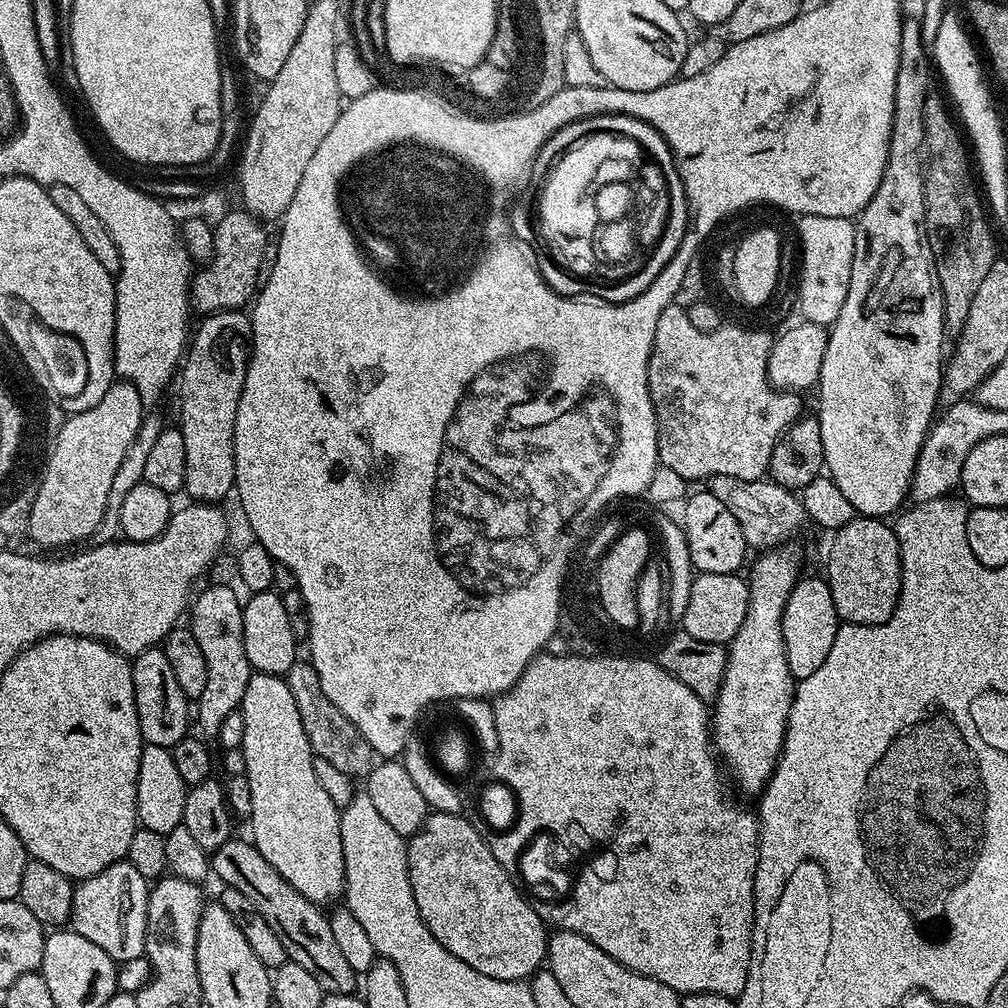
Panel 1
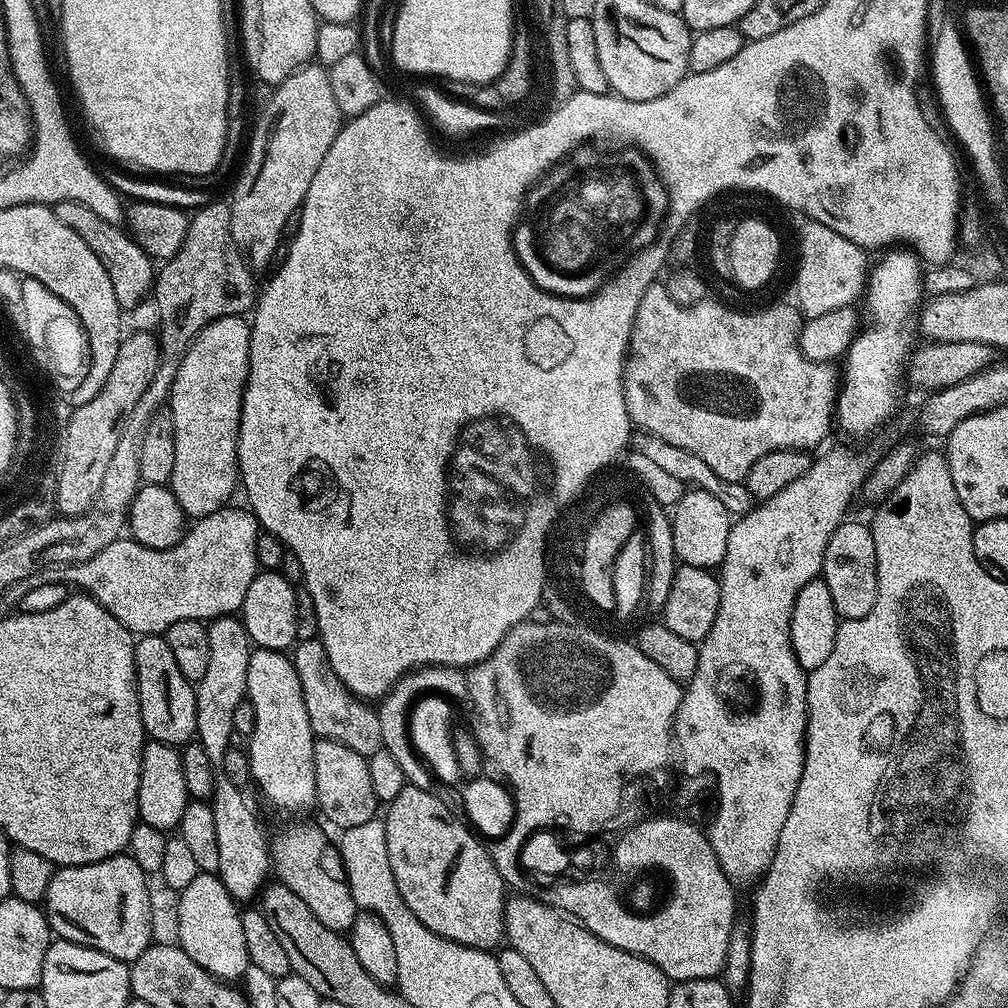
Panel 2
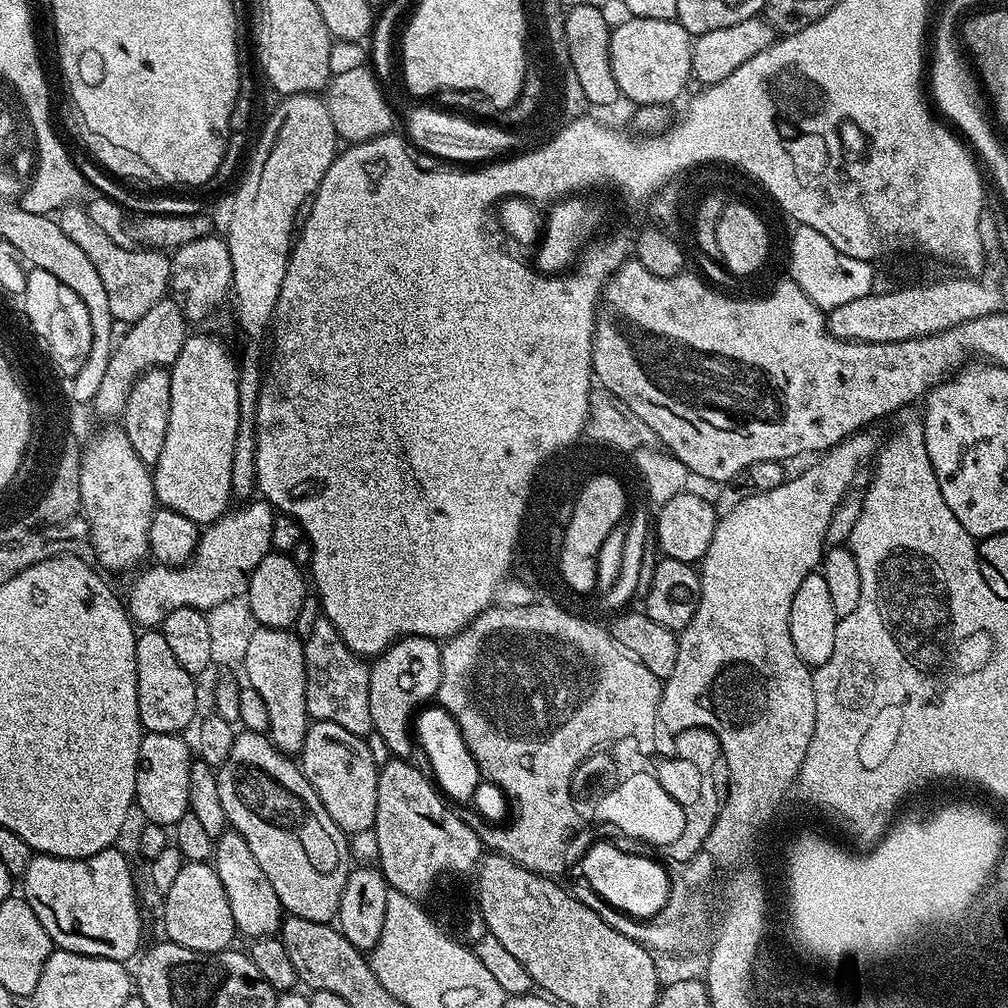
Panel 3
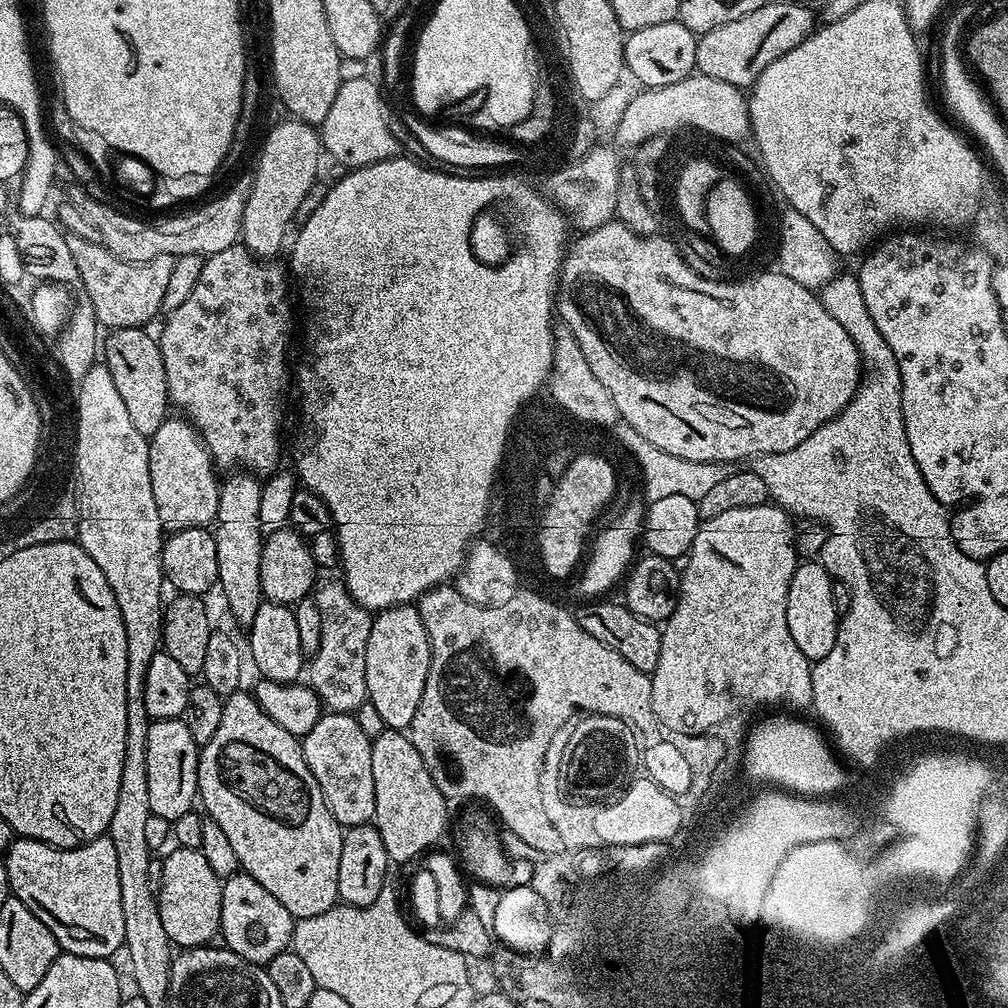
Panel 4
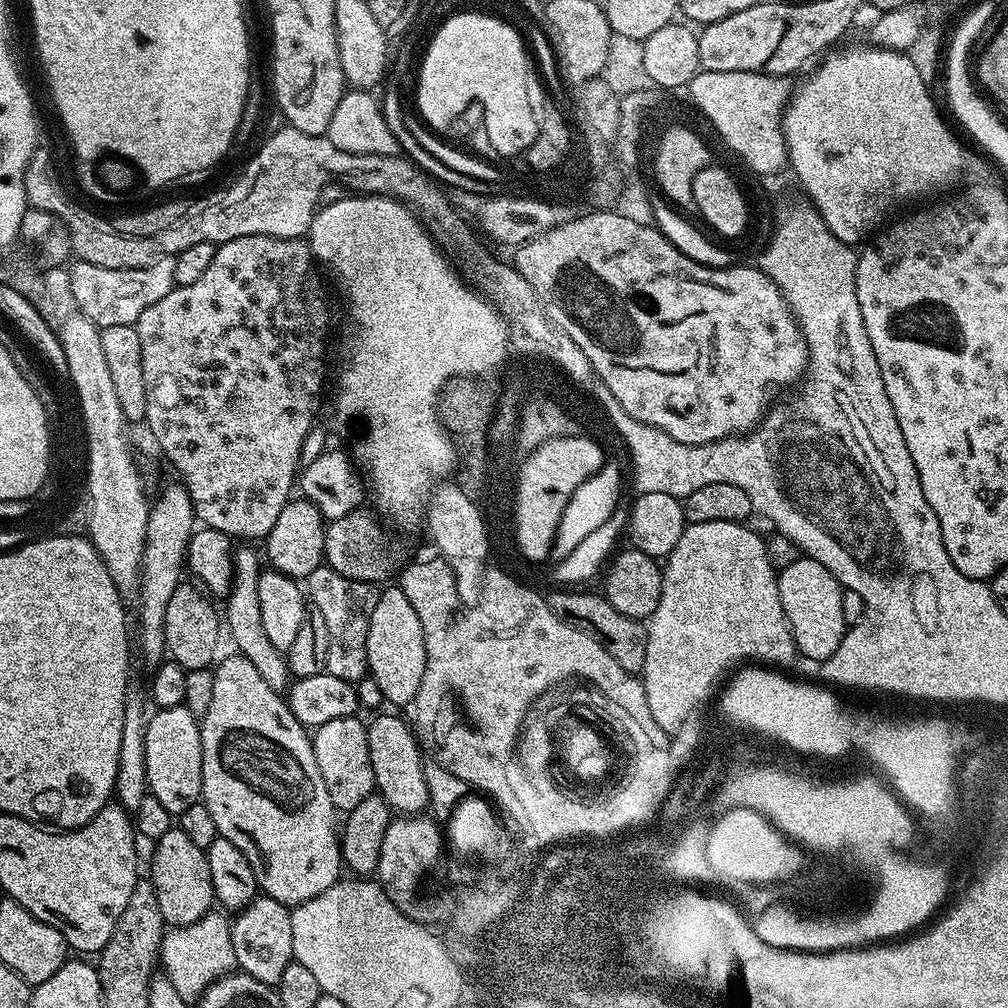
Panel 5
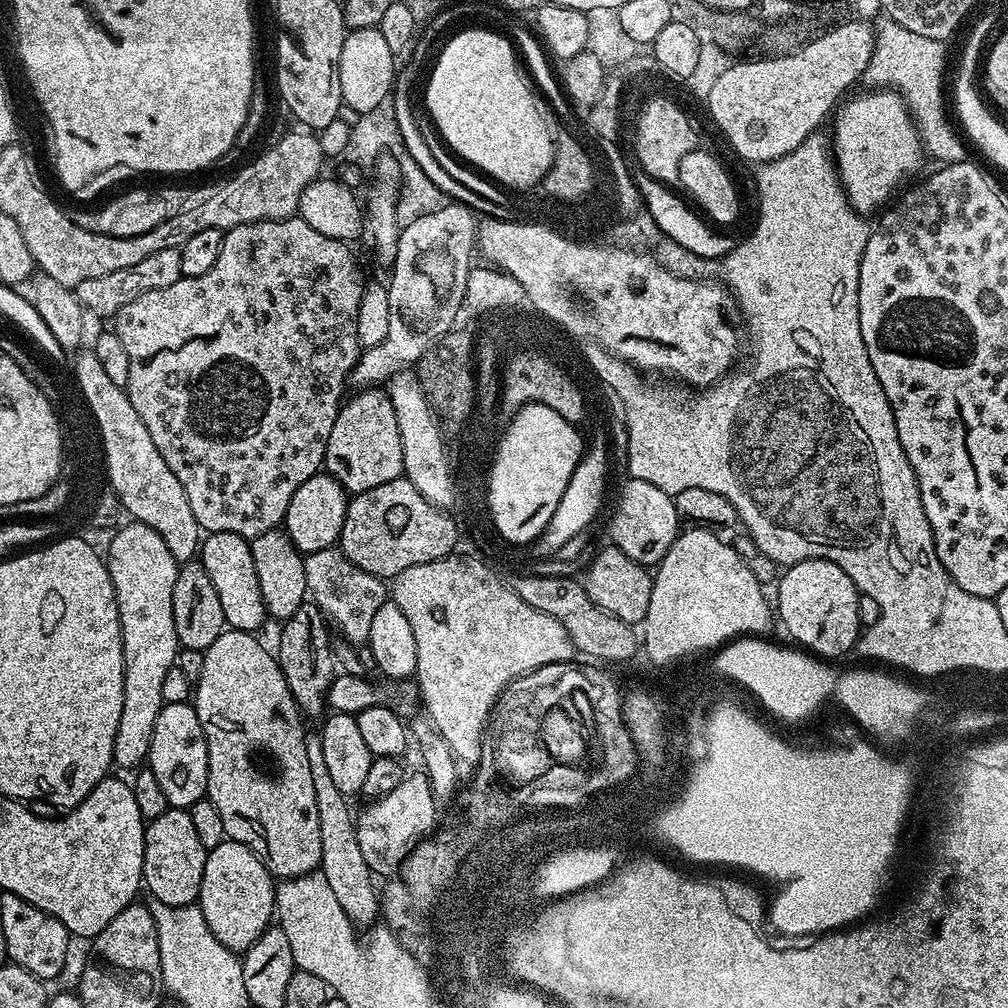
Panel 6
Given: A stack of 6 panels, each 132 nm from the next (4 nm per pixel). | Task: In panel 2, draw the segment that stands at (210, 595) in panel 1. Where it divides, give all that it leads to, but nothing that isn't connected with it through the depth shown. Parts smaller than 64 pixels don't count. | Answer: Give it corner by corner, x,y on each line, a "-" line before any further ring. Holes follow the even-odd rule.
235,615
220,616
207,625
210,638
210,663
206,669
206,675
195,685
196,689
196,734
195,739
210,757
214,765
223,765
224,756
234,744
234,709
238,702
246,699
248,687
246,686
246,666
250,662
250,641
248,632
244,628
243,619
-
220,774
216,777
216,788
210,803
214,810
214,827
218,837
220,881
238,902
252,902
259,897
269,879
267,876
270,876
270,840
264,837
264,828
244,795
238,786
234,786
234,782
230,782
230,778

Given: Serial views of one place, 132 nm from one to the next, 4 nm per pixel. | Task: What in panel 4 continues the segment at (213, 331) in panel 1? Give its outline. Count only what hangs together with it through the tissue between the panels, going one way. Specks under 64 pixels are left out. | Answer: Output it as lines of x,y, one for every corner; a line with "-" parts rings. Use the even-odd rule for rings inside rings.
169,418
154,430
148,441
148,457
150,458
150,490
154,490
154,506
158,506
158,518
161,529
169,533
181,532
187,528
202,528
211,525
216,518
221,481
216,480
218,469
212,463
212,456
204,445
199,432
187,419

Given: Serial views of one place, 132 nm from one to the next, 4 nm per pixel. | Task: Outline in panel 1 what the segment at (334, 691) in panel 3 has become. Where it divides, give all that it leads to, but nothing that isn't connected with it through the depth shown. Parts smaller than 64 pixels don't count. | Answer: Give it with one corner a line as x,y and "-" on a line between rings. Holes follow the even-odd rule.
304,658
297,659
296,664
290,666
286,673
286,679
290,686
290,694
294,694
298,714
302,718
302,730
306,730
306,738
313,753
319,759
330,762
330,766
342,770
342,774
353,778
368,777
372,767
377,764
378,757
373,752
370,742
366,742
366,738
358,730
358,726
354,726
354,722
350,722
350,718
346,718
346,714
342,714
342,710
338,710
338,706
334,706
330,698
326,698
322,682
318,682
318,674
311,662

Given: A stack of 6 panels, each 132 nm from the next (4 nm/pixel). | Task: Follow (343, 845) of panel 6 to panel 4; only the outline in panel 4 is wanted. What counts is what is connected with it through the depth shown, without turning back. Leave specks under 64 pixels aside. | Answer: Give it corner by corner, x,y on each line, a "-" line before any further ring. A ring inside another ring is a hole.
247,470
225,475
220,485
214,535
218,546
218,581
225,587
233,621
251,625
258,606
264,600
262,590
262,546
266,533
260,528
259,503
262,501
261,481

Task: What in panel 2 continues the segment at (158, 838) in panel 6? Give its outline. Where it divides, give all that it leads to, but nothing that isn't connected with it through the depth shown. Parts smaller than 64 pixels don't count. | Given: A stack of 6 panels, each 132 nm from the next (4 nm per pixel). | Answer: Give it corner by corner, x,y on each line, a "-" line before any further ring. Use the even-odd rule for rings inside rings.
198,872
194,880
179,891
179,898
179,948
190,954
195,964
202,966
203,970
218,980
236,982
236,979
250,968
238,901
228,893
219,875
211,872

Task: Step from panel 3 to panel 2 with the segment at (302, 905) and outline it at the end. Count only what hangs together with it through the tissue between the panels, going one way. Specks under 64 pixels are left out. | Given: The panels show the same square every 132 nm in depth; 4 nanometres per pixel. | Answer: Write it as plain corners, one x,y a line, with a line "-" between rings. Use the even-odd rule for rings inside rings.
292,824
285,832
278,833
270,844
270,864
275,879
290,886
290,890
310,906
314,918
318,918
322,926
341,934
351,929
358,915
354,894
350,894
350,882
346,878
339,847
328,841
322,829
312,824

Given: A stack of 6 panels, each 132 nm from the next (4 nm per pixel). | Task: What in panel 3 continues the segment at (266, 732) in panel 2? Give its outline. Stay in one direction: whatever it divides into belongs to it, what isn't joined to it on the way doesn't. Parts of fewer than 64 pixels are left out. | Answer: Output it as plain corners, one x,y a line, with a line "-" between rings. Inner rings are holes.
256,626
246,649
245,672
249,685
258,690
258,698
266,706
267,735
279,752
299,754
308,733
310,717
306,710
306,662
304,641
287,628

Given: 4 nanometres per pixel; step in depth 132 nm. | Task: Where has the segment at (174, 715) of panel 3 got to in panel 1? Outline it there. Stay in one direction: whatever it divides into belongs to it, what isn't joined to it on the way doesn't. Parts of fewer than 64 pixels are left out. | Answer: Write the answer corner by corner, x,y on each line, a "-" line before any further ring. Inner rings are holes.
163,647
147,648
145,652
139,652
131,661
131,665
140,736
145,744
170,750
182,737
189,735
190,701
182,694
182,686
178,686
174,678
174,669
170,667

